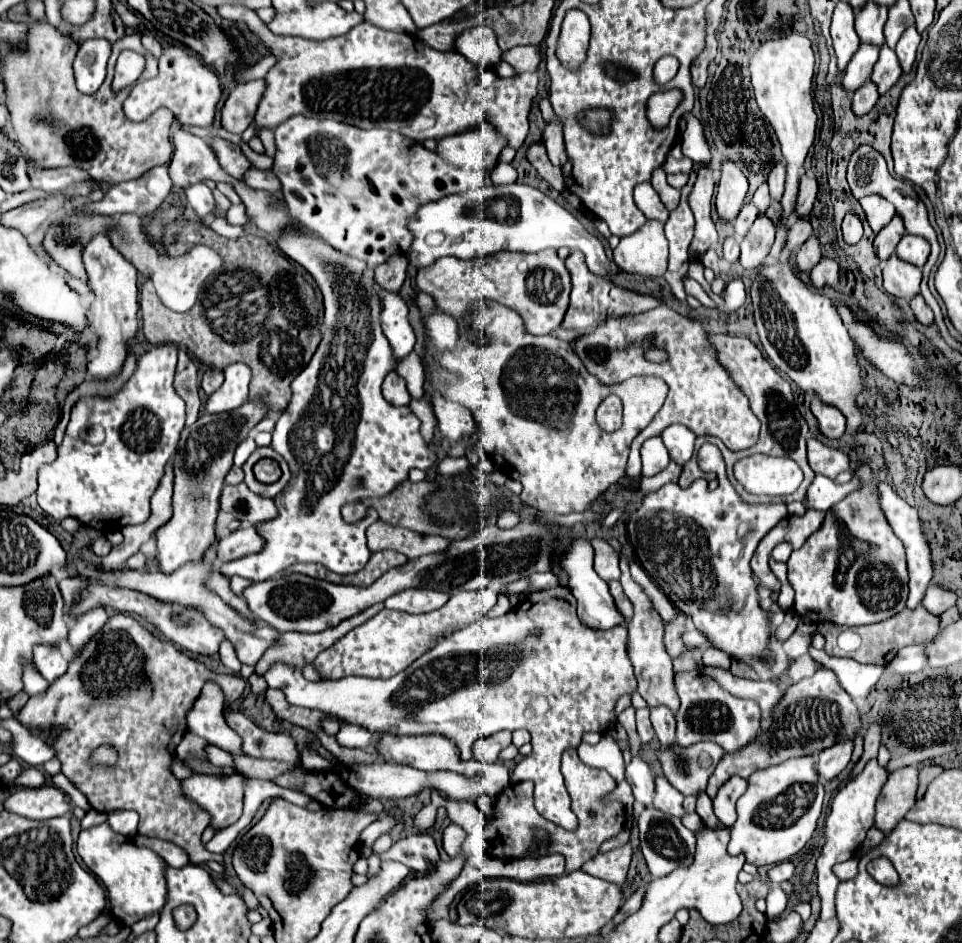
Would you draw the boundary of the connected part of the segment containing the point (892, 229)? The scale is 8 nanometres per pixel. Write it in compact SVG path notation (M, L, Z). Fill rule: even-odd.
M896 215L892 217L892 221L888 225L884 225L880 229L880 233L874 239L874 247L876 247L876 253L882 263L894 253L894 249L904 233L906 233L906 229L902 225L902 217L896 217Z

